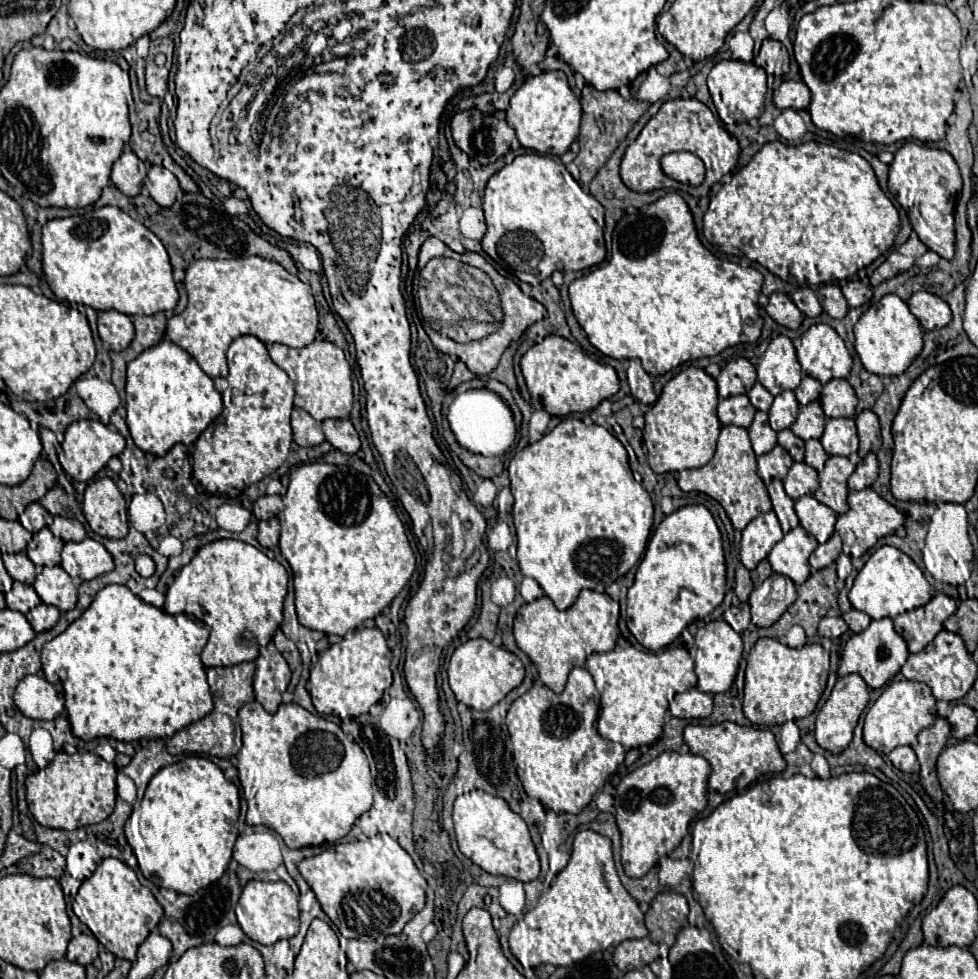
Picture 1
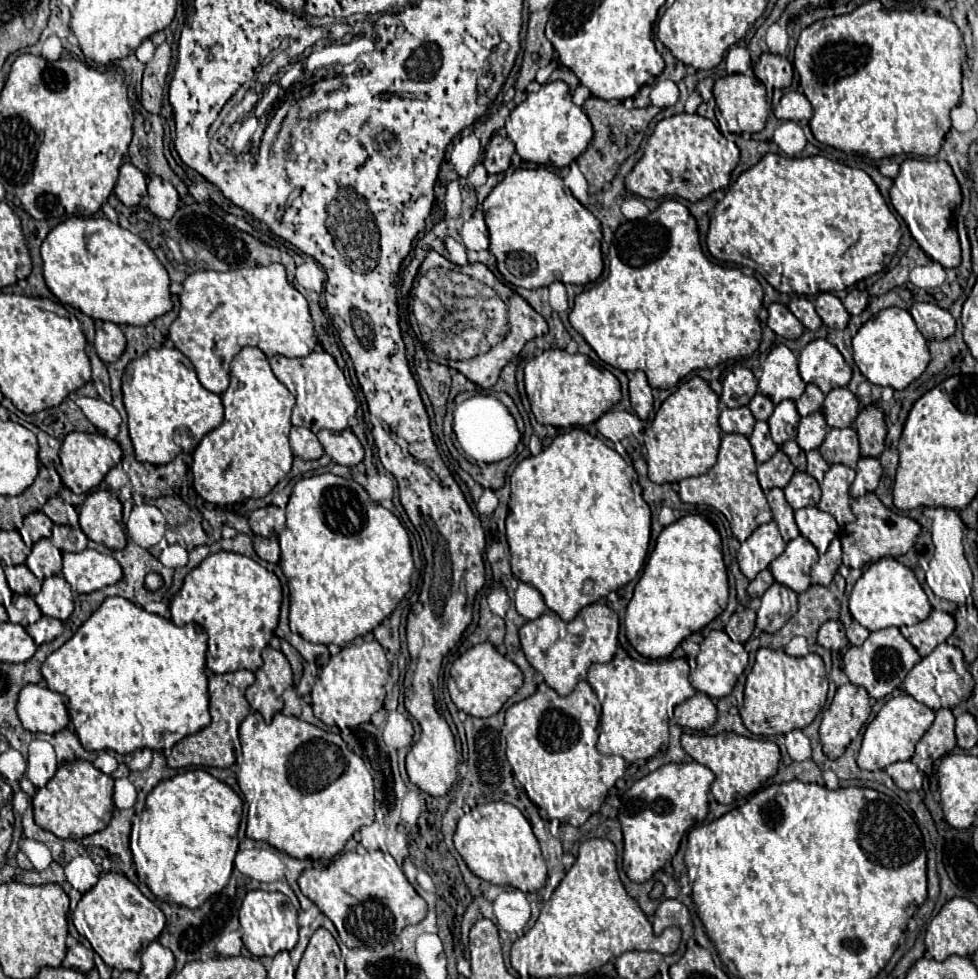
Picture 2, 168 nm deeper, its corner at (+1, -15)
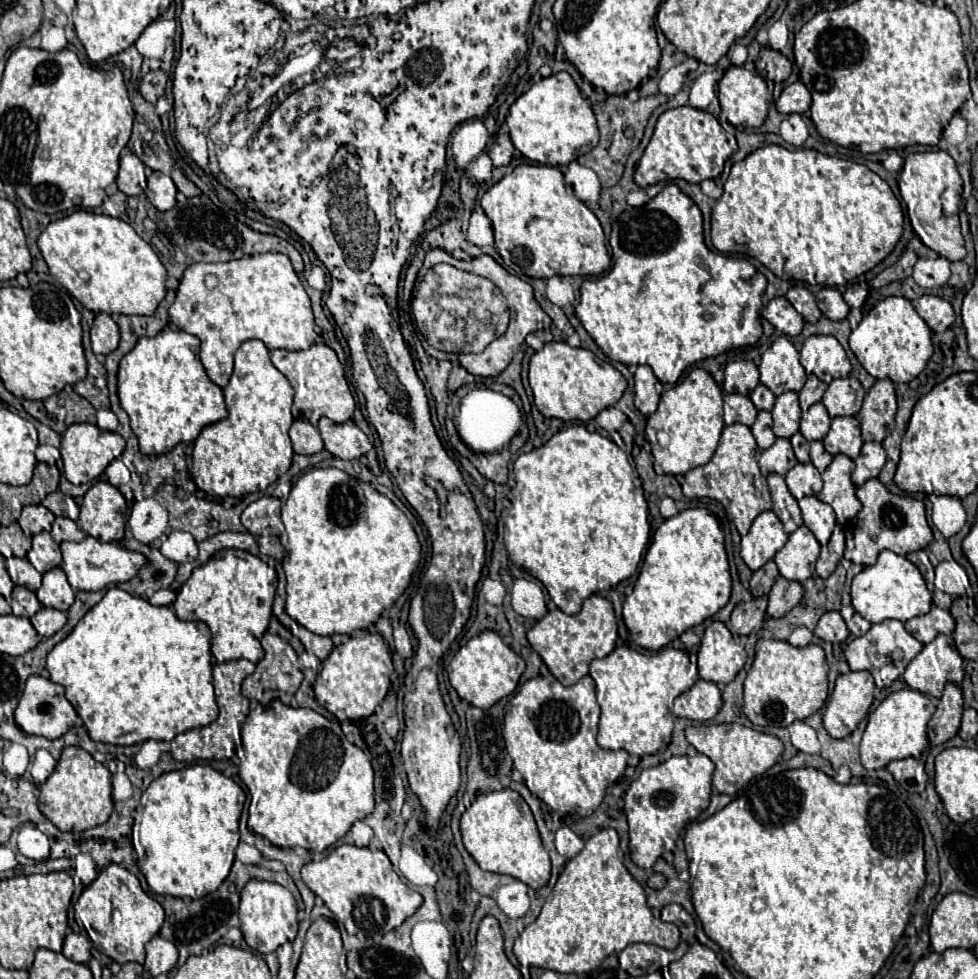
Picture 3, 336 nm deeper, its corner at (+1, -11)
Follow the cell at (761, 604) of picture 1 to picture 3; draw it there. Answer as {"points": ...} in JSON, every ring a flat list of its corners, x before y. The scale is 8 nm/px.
{"points":[[777,577,771,593,769,593,769,607,767,615,769,617,783,617,789,613,803,597,803,587,797,581,789,581,785,577]]}

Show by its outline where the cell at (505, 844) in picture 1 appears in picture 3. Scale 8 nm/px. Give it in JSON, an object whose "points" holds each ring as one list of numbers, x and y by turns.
{"points":[[501,789,479,793,473,805,461,817,461,833,463,845,479,863,479,867,483,867,483,871,499,871,503,875,511,875,533,889,547,885,551,861,541,845,533,813,517,791]]}

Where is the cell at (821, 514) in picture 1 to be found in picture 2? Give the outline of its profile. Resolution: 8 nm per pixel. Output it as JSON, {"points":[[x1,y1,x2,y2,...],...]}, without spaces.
{"points":[[803,507,795,511,795,521,805,539,809,539,819,555,823,555,829,543,837,537,839,525,833,515,819,511,817,507]]}

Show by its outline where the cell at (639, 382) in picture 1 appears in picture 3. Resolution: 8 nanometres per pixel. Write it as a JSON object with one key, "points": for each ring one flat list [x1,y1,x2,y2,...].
{"points":[[639,365,635,369,635,407,643,415,651,415,657,411,659,393,655,391,657,377,649,365]]}

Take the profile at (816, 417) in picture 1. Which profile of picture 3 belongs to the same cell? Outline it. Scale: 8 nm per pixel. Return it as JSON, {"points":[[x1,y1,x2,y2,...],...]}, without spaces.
{"points":[[815,403,815,407,809,407,805,413,803,413,803,419,801,419,801,433,807,441,821,441,827,431,829,431,829,425,831,425,831,417,825,409,823,403]]}

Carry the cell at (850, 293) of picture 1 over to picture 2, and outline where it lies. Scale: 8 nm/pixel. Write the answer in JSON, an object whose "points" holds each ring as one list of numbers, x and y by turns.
{"points":[[849,289,843,297,843,305,849,315,859,315,869,303,869,293,861,289]]}

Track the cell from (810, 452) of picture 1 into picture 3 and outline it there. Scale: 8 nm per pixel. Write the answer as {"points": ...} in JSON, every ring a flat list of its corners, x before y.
{"points":[[811,441,811,463,813,463,821,473,823,473,825,467,831,463,831,459,833,459,833,455,825,451,825,447,823,447,821,441]]}

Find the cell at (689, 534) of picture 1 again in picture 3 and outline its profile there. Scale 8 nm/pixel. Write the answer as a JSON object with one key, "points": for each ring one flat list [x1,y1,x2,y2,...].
{"points":[[685,509,665,519,653,533,635,589,623,603,623,619,639,647,659,651,683,631,723,609,729,595,731,575,723,529,707,509]]}

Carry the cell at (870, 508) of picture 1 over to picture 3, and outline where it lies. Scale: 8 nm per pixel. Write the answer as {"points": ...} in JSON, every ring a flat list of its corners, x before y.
{"points":[[869,479,857,487,857,497,863,503,861,511,845,525,845,559,859,565,873,565,883,549,897,555,907,555,925,549,933,541,931,527,925,517,925,505,911,495,891,493,879,479]]}

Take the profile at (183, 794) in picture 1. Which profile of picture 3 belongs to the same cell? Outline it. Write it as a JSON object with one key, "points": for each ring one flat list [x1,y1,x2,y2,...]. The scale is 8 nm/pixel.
{"points":[[196,763,191,767,185,767,181,771,171,771,171,773,163,773,161,777,157,777,149,787,143,792,140,805,134,812,134,824,132,827,131,841,133,841,133,848,137,854,137,867,139,871,145,875,147,879,147,885,153,893,159,893,159,895,173,895,173,897,191,897,191,899,199,899,207,893,213,893,219,889,219,885,225,881,225,877,229,875,231,871,231,865,233,865,233,855,235,855,235,849,237,849,237,843,239,843,239,817,241,817,241,809,243,809,243,803,245,803,245,793,243,789,229,777,225,777,223,773,215,771,209,763]]}

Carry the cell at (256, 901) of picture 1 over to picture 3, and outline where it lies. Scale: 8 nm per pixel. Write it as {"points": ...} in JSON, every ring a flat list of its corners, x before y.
{"points":[[251,879,241,891,241,905,239,905,239,919,241,931,247,945,259,953,273,953,287,941,293,941,297,935,297,903,293,893,273,881,259,881]]}

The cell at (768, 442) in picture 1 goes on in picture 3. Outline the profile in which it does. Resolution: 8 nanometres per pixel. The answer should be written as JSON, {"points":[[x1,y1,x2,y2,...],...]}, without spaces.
{"points":[[759,411,755,423,751,425,751,431,753,431,755,439,757,439,759,449,767,449,767,447,771,447,771,443,775,441,775,433,773,433,771,427,773,427,773,417,771,417,771,413,769,413,769,411]]}

